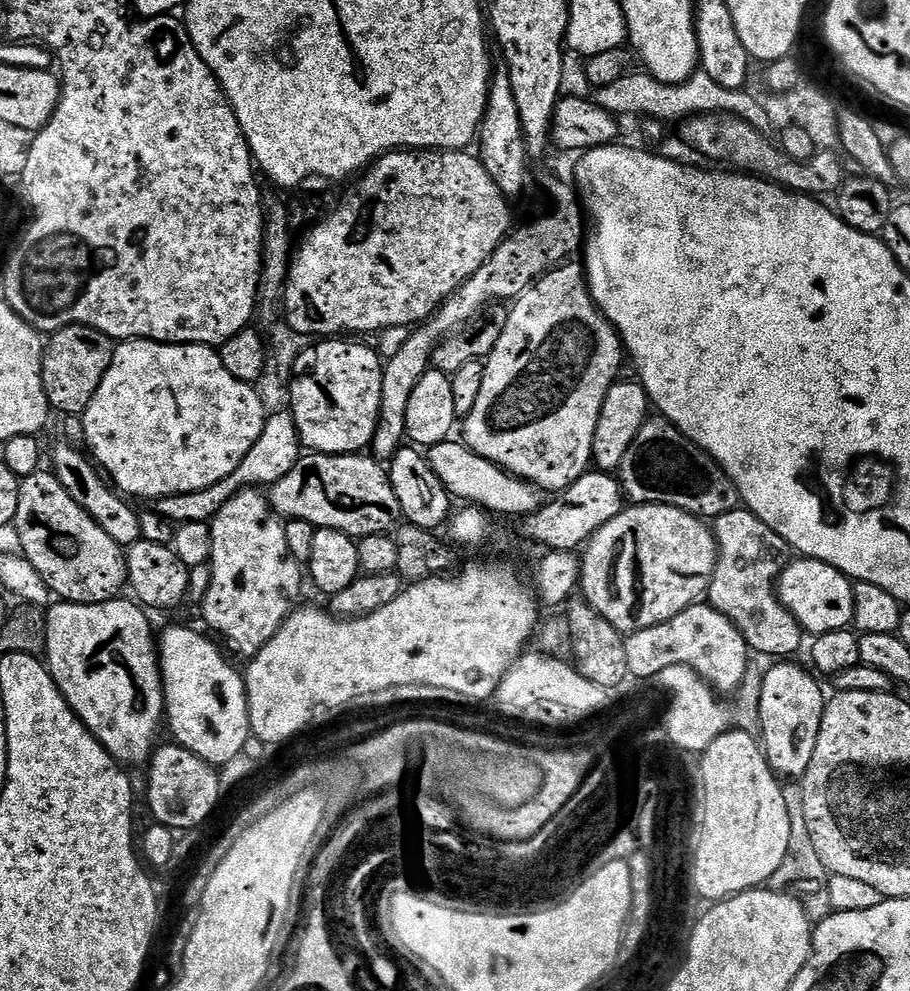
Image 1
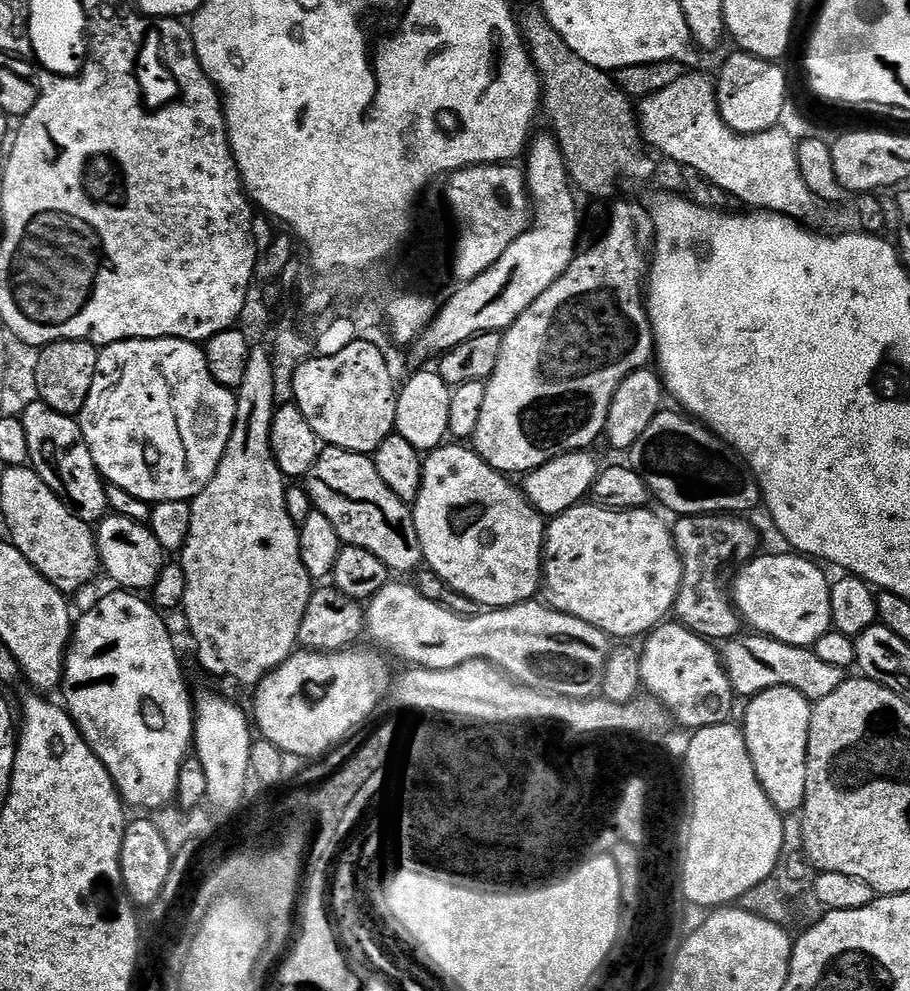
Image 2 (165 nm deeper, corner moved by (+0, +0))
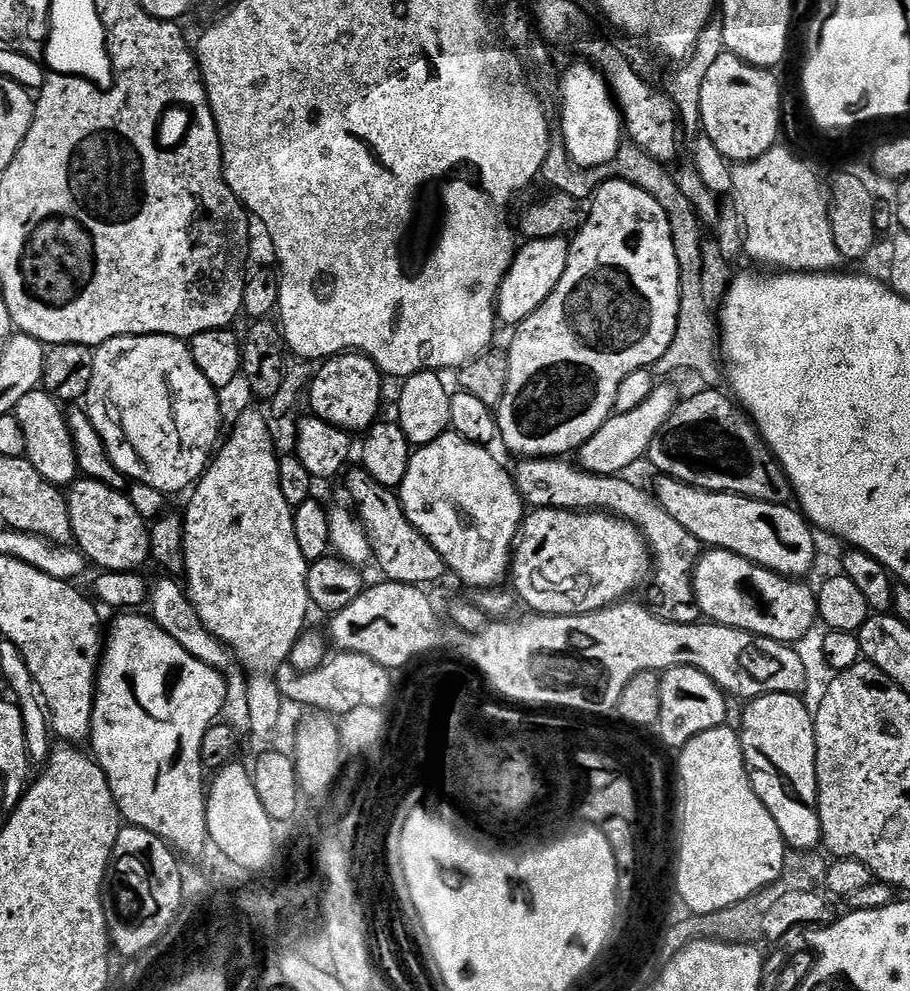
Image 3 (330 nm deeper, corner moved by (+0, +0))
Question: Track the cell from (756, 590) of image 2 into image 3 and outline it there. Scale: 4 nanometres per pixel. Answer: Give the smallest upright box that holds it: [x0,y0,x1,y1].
[692,550,818,646]

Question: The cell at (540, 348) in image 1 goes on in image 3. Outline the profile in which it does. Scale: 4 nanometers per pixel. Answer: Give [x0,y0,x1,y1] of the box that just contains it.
[495,178,680,458]

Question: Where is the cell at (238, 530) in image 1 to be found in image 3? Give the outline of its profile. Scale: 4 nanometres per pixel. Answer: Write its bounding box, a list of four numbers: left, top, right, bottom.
[182,408,310,740]

